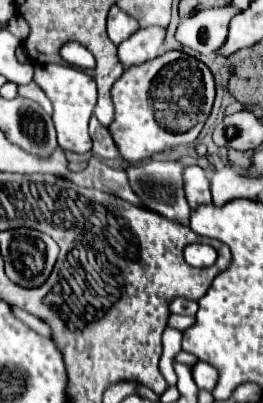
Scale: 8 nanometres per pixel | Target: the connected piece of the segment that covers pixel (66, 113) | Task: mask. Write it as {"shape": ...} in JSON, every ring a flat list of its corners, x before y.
{"shape":[[35,65,33,81,43,89,43,93,53,103,53,123,57,129,57,141,65,151,73,153,89,153,91,151,91,137,89,137,89,119,93,115,97,89,95,81,89,73,79,71,71,65]]}

